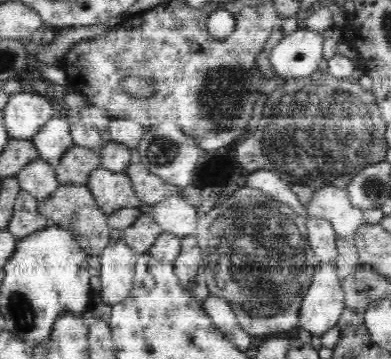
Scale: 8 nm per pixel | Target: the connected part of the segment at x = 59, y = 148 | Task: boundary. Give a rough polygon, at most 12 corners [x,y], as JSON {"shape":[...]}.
{"shape":[[48,120],[31,141],[39,159],[60,161],[75,146],[71,125]]}

